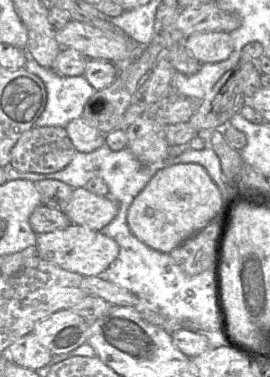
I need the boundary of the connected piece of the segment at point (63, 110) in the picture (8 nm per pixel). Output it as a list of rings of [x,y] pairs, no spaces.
[[[28,56],[25,67],[45,84],[47,102],[34,127],[63,126],[82,116],[86,102],[96,91],[83,76],[62,76]]]

